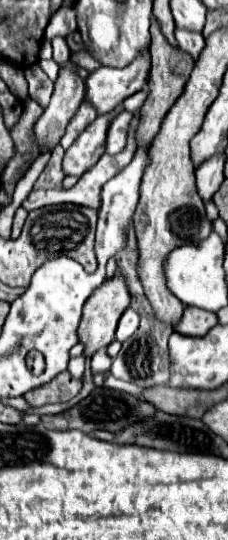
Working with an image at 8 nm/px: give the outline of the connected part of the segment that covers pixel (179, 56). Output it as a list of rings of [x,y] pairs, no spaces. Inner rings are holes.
[[[152,18],[152,26],[150,26],[150,32],[152,32],[152,44],[150,44],[150,54],[152,54],[152,70],[150,70],[150,78],[148,78],[148,88],[150,88],[150,94],[142,106],[142,118],[140,118],[140,126],[136,130],[136,140],[138,144],[150,144],[152,138],[158,134],[160,130],[160,122],[164,120],[166,112],[170,110],[170,106],[176,102],[176,98],[182,94],[184,90],[184,84],[194,68],[194,58],[188,56],[184,50],[180,50],[178,46],[172,46],[166,36],[162,34],[160,30],[160,22],[156,18]]]

